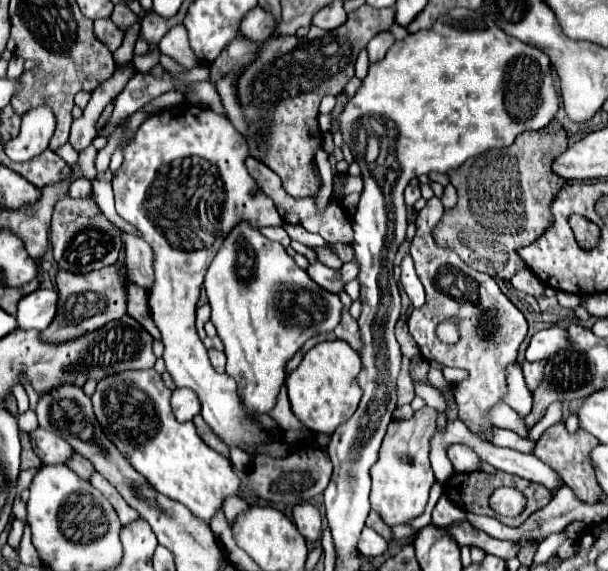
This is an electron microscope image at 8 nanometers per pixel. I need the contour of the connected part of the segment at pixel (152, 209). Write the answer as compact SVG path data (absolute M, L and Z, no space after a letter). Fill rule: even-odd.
M184 104L172 110L170 118L146 118L138 128L136 136L124 146L124 164L114 172L112 188L116 196L116 212L128 224L132 224L142 238L150 244L154 252L154 282L148 290L148 306L154 324L158 326L164 342L164 362L176 386L186 386L194 390L202 404L202 416L206 424L222 436L226 444L238 448L266 442L266 434L252 422L252 414L240 404L236 394L236 382L228 374L218 374L208 360L206 348L196 332L196 302L200 298L200 288L204 272L216 256L222 240L228 232L242 220L248 220L256 228L280 226L284 220L276 212L272 198L266 196L256 180L248 176L244 160L248 154L246 140L232 128L226 116L216 114L210 108L198 108ZM158 212L164 220L158 220Z

